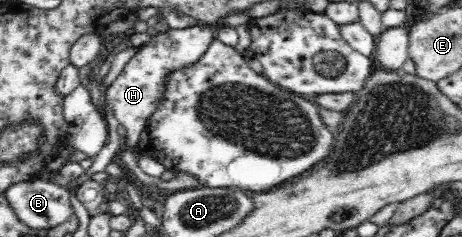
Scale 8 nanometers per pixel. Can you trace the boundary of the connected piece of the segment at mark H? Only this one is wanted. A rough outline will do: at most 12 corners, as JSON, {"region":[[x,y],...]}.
{"region":[[208,24],[152,37],[129,60],[106,102],[134,149],[166,87],[200,60]]}

